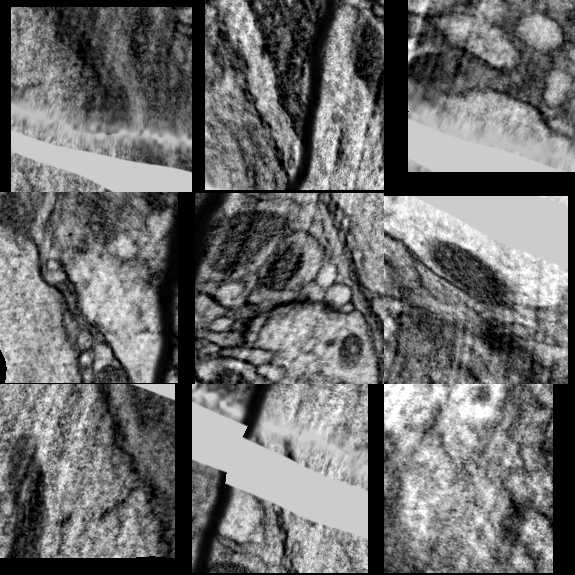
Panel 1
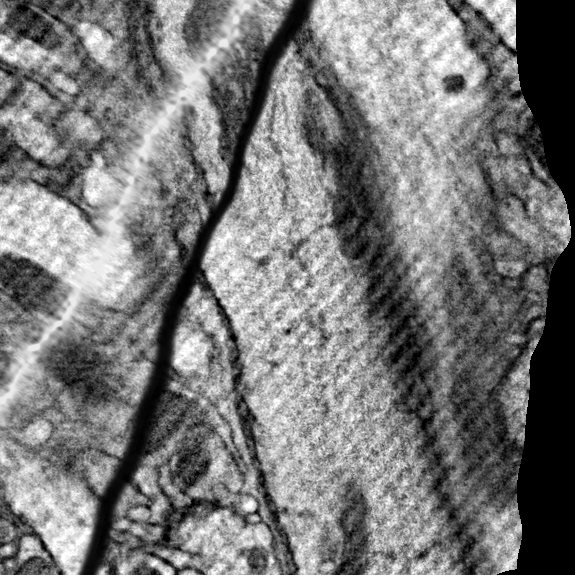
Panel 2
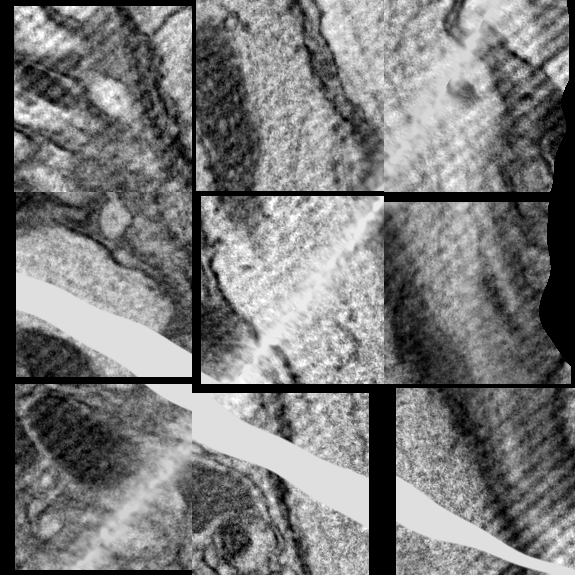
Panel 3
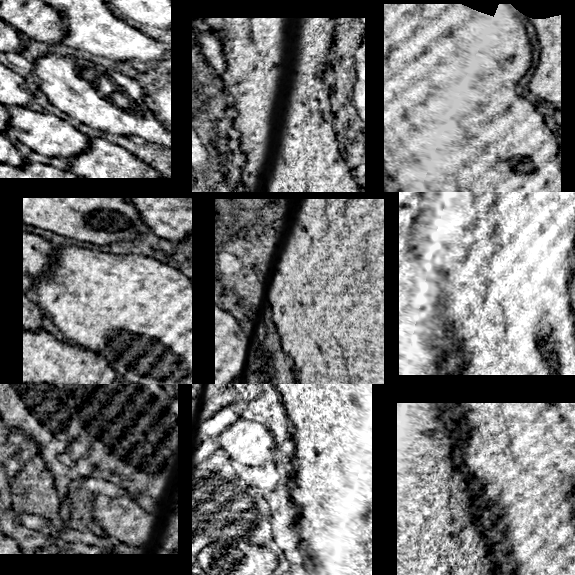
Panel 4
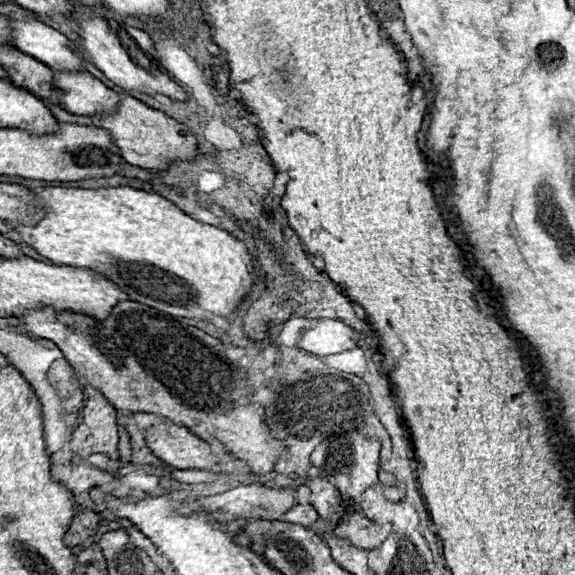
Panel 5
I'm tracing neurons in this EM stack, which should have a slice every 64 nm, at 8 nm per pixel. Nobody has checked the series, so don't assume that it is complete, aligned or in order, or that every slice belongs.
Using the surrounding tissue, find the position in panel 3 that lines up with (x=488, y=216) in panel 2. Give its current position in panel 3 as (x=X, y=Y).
(x=514, y=231)

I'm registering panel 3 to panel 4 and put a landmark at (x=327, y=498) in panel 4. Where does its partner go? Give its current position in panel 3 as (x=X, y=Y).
(x=320, y=438)

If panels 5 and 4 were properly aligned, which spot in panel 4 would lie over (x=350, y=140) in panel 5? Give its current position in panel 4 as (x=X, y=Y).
(x=339, y=245)

